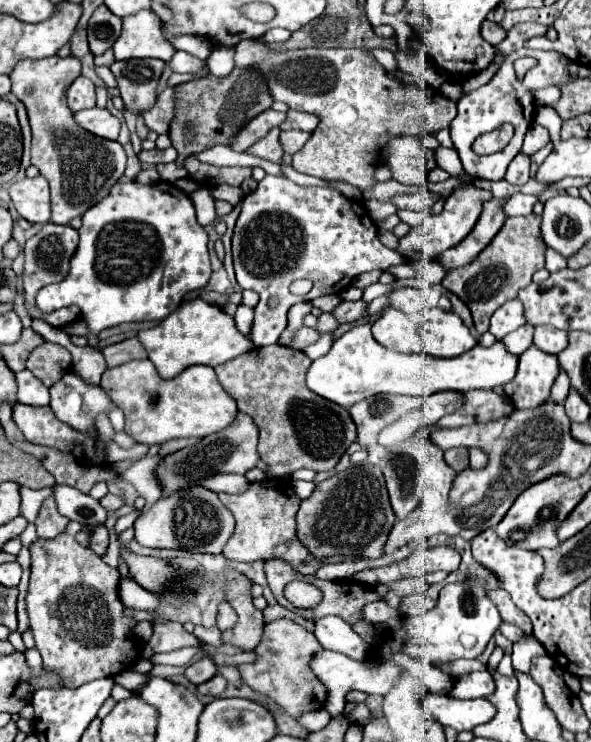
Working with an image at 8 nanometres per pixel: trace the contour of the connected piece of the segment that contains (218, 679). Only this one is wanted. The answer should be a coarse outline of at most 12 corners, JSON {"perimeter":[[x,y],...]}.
{"perimeter":[[222,674],[198,686],[200,694],[220,696],[226,690]]}

